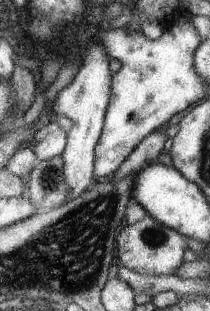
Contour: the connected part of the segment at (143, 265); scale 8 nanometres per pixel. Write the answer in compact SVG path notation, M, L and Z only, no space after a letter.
M146 214L142 220L127 225L119 238L118 266L130 268L145 274L146 276L158 276L172 274L182 262L182 256L186 252L186 238L180 236L176 229L162 224L155 217Z

